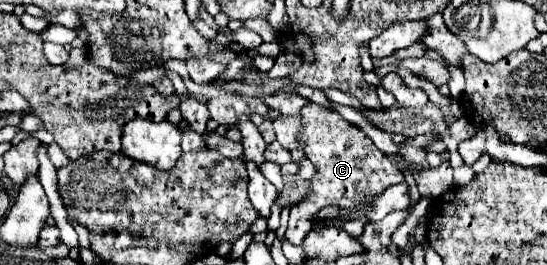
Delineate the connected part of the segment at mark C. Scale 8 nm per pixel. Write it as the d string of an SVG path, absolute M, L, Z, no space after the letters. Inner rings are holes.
M310 103L310 107L302 111L298 143L302 145L306 159L314 163L316 175L308 181L310 187L306 189L304 197L290 209L286 239L294 245L300 245L300 241L312 229L312 217L324 207L336 205L340 211L352 213L354 209L360 209L368 199L382 195L386 187L404 179L402 171L372 143L364 131L360 131L360 127L348 123L338 113L322 105Z

